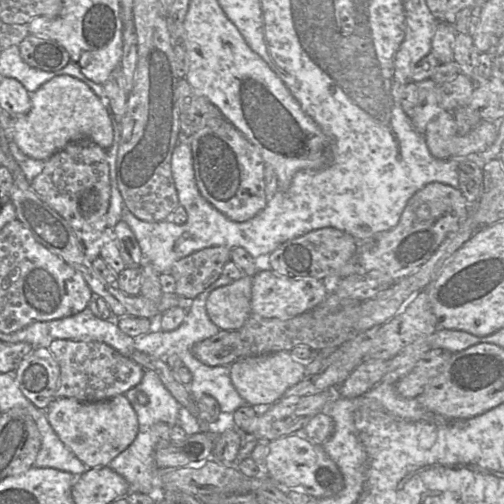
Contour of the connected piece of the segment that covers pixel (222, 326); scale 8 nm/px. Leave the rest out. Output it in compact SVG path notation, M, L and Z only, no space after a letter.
M244 274L208 296L207 314L220 330L239 330L251 315L252 281L252 276Z

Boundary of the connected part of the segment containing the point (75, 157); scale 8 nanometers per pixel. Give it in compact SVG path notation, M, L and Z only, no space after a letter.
M90 139L68 143L45 160L43 170L30 182L30 188L67 221L89 261L100 256L111 193L107 149Z

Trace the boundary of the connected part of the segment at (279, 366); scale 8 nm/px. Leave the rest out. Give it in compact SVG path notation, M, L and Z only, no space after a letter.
M279 351L259 356L247 356L230 365L230 379L248 405L270 406L281 399L284 392L305 377L305 362L298 361L290 351Z

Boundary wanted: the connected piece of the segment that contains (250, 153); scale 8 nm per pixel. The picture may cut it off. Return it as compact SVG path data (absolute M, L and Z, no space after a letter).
M216 118L210 120L204 128L200 129L191 137L189 137L189 145L191 147L195 180L199 192L218 211L220 211L232 221L245 222L255 217L260 211L265 208L268 201L265 193L265 162L263 161L256 148L228 120L226 120L225 118Z

